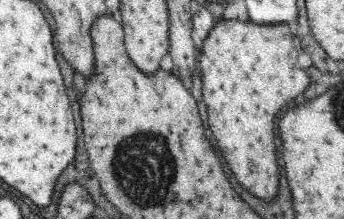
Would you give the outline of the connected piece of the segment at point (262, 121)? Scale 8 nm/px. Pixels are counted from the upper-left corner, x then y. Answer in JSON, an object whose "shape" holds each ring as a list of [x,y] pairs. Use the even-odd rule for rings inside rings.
{"shape":[[[218,19],[213,30],[204,38],[202,52],[198,54],[197,66],[202,69],[203,101],[207,106],[207,118],[217,140],[219,150],[225,154],[229,168],[233,170],[239,184],[259,198],[273,198],[279,186],[279,166],[275,154],[275,112],[283,102],[291,102],[305,88],[309,88],[310,77],[297,63],[297,43],[287,23],[257,24],[250,19]]]}

